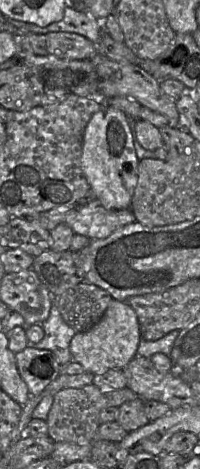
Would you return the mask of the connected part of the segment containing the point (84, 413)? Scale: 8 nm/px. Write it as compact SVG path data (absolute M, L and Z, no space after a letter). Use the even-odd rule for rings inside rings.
M93 383L81 388L63 388L53 397L52 407L46 420L48 437L56 443L70 442L78 445L91 444L96 438L101 410L108 406L119 407L125 402L139 398L128 386L116 390L104 390Z

